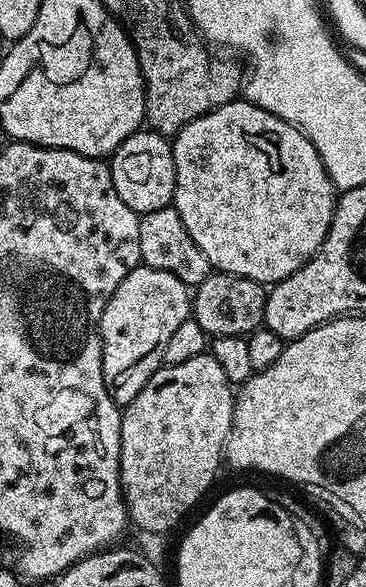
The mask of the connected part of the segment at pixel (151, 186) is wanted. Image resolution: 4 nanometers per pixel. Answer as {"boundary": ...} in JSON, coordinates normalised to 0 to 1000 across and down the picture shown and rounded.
{"boundary":[[[410,218],[355,228],[301,264],[295,283],[320,334],[383,368],[470,349],[481,324],[481,279],[464,237]]]}

